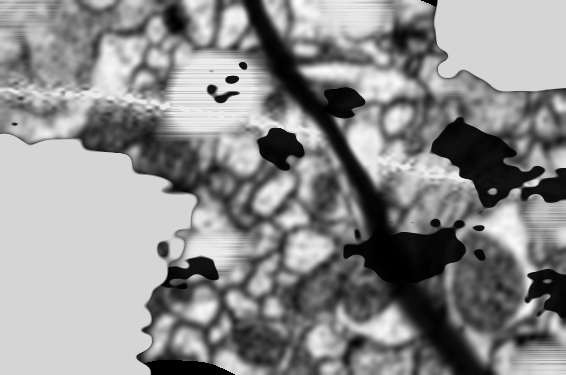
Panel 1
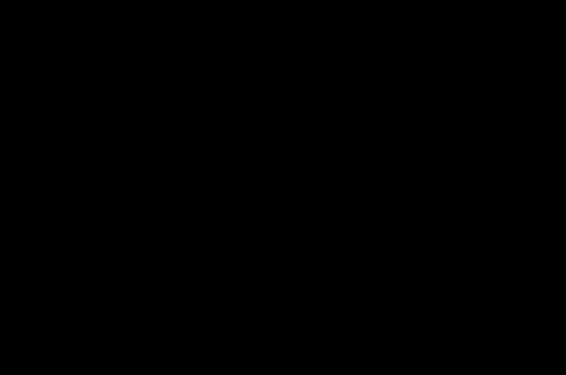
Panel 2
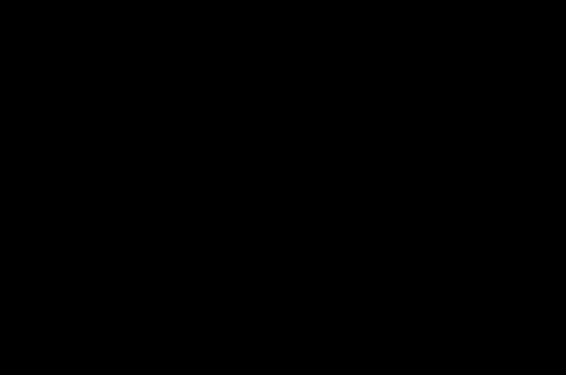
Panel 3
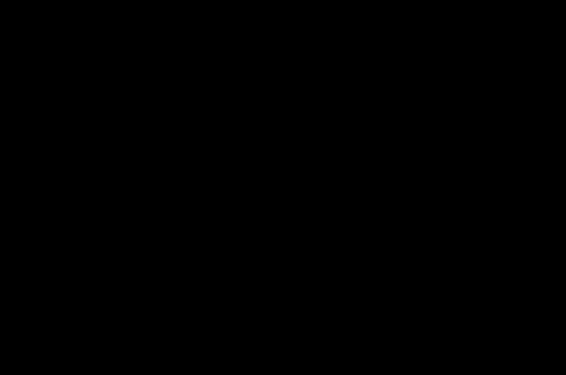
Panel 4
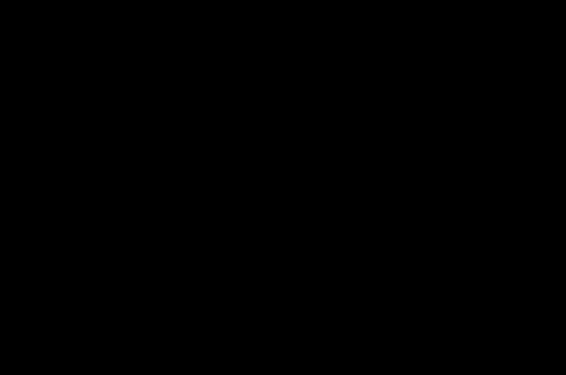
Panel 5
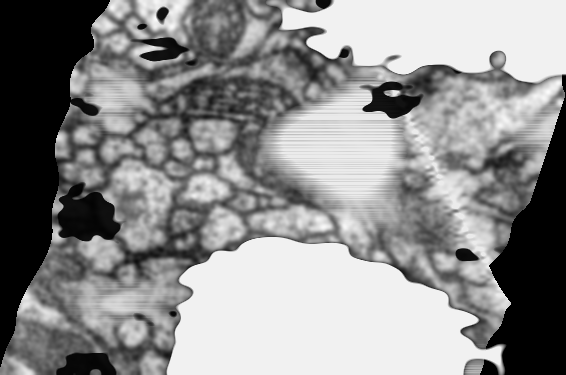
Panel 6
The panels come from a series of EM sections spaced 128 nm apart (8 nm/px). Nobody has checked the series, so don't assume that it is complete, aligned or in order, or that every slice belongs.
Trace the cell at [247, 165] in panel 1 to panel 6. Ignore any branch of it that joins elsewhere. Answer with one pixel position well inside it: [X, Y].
[221, 226]

